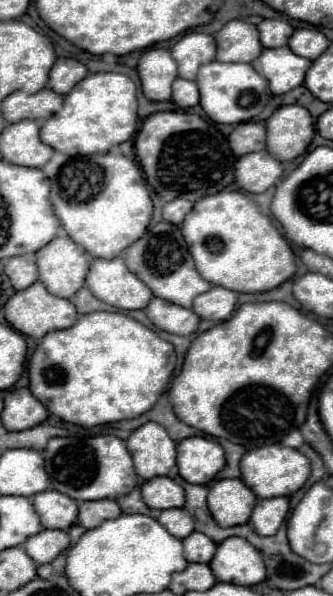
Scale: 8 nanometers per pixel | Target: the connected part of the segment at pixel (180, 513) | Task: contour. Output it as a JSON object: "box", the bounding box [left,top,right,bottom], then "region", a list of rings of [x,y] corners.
{"box":[159,508,195,540],"region":[[[169,508],[163,510],[159,516],[159,522],[179,540],[187,538],[195,530],[195,520],[185,508]]]}

